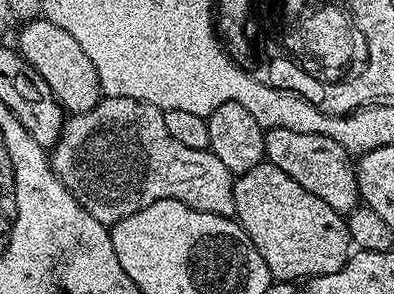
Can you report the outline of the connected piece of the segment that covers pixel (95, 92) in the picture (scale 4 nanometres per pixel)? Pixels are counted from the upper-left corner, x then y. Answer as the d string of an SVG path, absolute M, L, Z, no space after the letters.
M45 18L28 20L20 28L23 29L19 32L17 43L19 55L26 64L33 66L37 74L41 74L41 78L45 78L64 113L78 114L93 110L93 106L99 104L103 91L97 70L93 70L93 62L89 62L89 57L85 55L85 50L81 50L78 42L66 30L61 30L61 26Z

